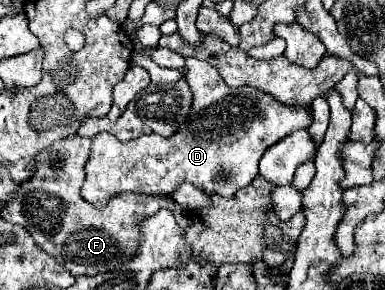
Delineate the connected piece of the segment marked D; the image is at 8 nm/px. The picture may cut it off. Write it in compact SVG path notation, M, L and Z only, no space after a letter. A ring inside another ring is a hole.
M187 59L187 73L185 79L191 87L193 93L193 103L191 111L185 117L183 125L177 129L175 135L171 137L161 137L161 135L143 135L137 137L129 143L117 141L117 137L109 133L99 133L93 143L91 143L91 155L89 161L85 163L85 183L81 187L81 197L91 203L93 207L101 209L107 205L107 201L123 191L133 191L133 193L159 193L159 195L171 195L177 185L183 181L195 185L197 189L205 193L217 193L221 197L233 197L237 189L247 187L255 175L257 175L257 165L261 155L265 153L267 147L273 143L281 141L283 137L291 135L293 131L307 129L311 125L311 113L305 109L287 109L287 105L281 105L273 101L267 93L261 93L253 87L227 87L213 69L213 65L199 61L199 59Z

